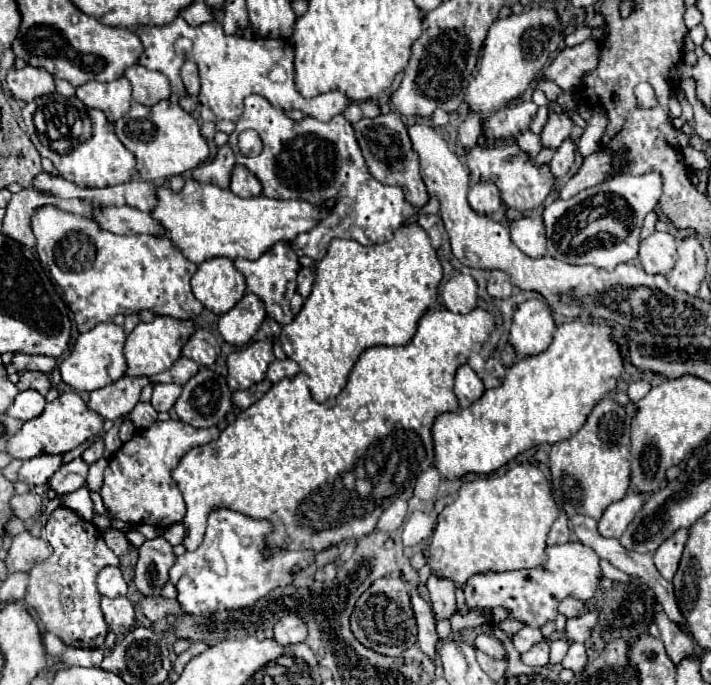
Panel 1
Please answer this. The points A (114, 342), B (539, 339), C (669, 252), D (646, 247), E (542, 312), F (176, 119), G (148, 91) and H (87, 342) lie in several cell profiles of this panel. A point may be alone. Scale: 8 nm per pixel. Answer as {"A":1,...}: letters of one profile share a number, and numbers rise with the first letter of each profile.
{"A":1,"B":2,"C":3,"D":3,"E":2,"F":4,"G":5,"H":1}

